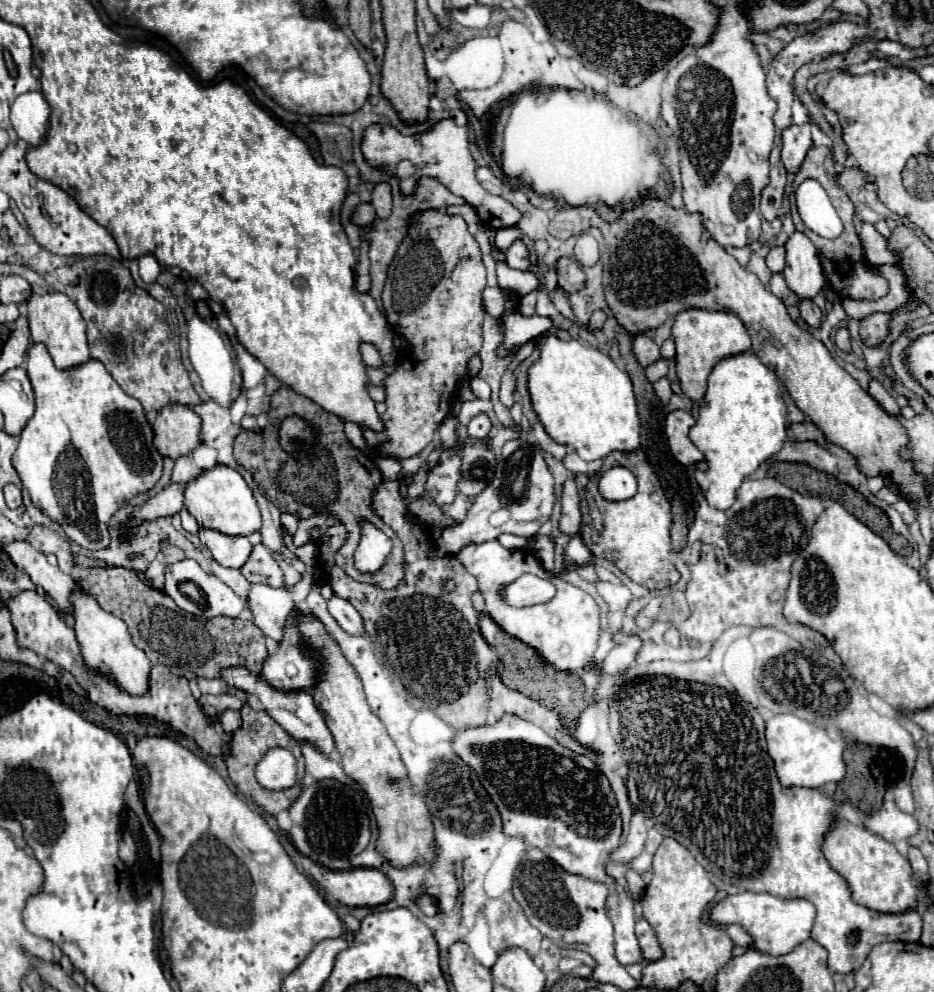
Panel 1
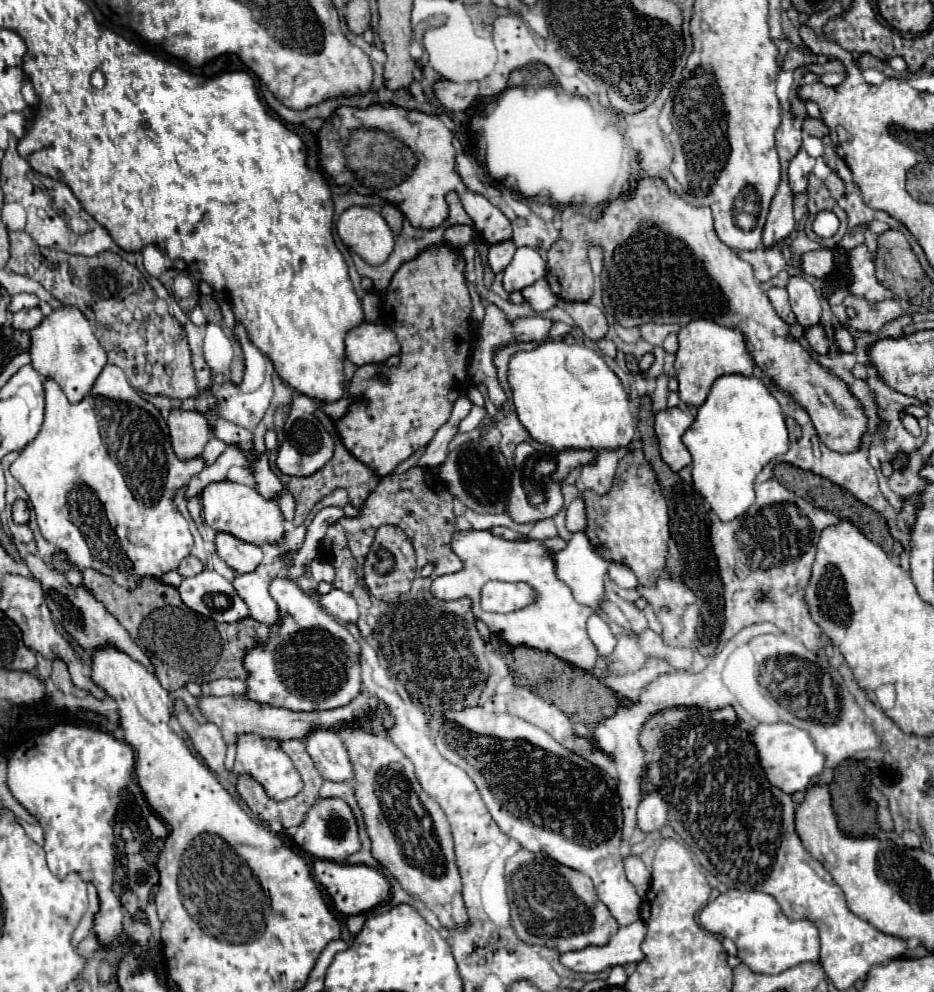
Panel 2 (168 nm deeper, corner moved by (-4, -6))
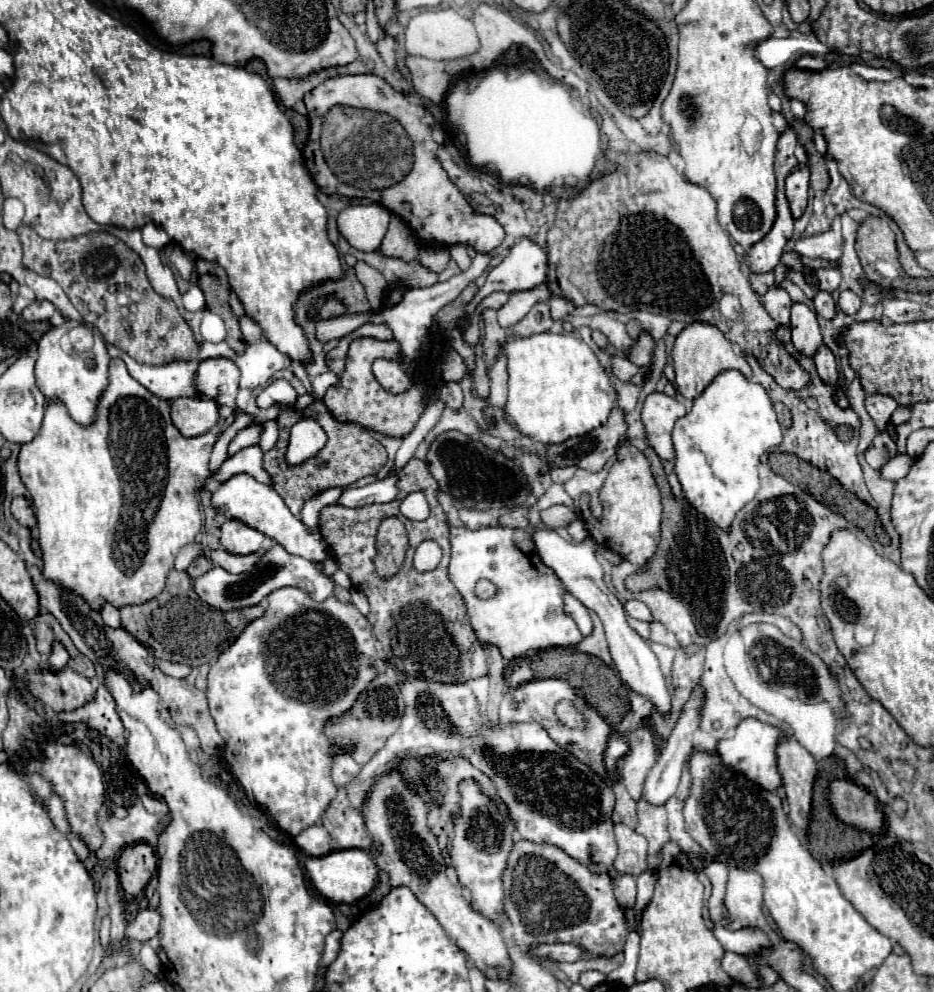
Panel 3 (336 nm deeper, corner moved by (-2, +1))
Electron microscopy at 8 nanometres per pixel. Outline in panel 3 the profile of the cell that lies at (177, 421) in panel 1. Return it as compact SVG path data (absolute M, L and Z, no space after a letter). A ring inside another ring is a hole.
M179 397L171 405L171 419L185 437L195 437L217 425L219 403L205 397Z

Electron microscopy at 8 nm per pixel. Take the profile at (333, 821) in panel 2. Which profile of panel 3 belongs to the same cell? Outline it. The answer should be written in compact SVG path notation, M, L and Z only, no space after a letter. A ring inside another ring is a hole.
M309 827L305 831L301 831L297 837L295 837L295 843L299 849L303 849L307 855L311 857L323 857L331 851L331 845L329 845L331 837L329 837L329 831L325 827Z

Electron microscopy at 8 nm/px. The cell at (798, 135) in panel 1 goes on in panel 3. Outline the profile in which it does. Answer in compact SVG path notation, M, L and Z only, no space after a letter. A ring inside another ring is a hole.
M801 165L797 171L793 171L785 181L785 189L787 189L787 199L789 199L793 219L799 219L807 207L809 169L805 165Z

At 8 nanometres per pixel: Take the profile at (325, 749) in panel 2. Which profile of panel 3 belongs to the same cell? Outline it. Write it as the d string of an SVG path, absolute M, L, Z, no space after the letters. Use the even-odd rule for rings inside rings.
M339 755L333 763L331 777L333 777L333 783L341 787L341 785L347 785L353 777L357 777L359 771L361 771L361 765L355 763L351 755Z

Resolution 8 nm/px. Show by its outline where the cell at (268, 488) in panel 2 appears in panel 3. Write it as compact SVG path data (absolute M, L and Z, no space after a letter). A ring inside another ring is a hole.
M215 357L201 361L195 371L195 387L201 395L217 397L221 405L229 405L233 411L239 409L235 405L235 395L239 389L239 369L231 359Z

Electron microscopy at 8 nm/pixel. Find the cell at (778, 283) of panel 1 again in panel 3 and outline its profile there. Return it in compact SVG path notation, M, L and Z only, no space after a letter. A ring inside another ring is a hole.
M773 287L761 297L761 301L763 301L765 311L773 317L773 321L777 325L789 325L789 309L791 309L793 301L785 289Z

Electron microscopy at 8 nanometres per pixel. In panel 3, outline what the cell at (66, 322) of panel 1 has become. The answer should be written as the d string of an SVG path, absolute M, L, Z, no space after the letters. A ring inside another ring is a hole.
M65 321L63 325L53 327L49 329L49 333L45 333L45 337L39 341L39 359L35 365L35 377L37 377L37 387L45 395L47 403L53 401L63 403L77 425L89 427L97 417L97 403L101 399L101 393L109 383L109 355L101 337L95 337L97 347L93 347L87 355L75 355L75 357L67 355L61 349L61 337L75 325L79 323Z

